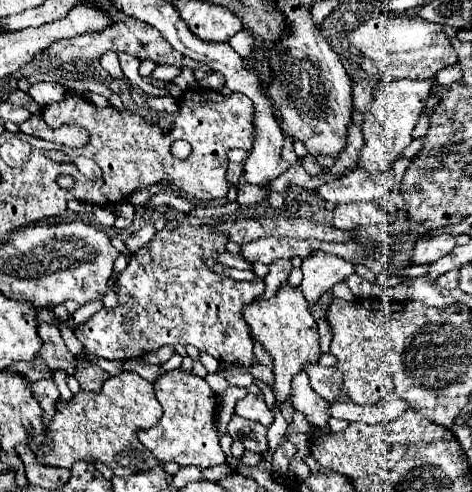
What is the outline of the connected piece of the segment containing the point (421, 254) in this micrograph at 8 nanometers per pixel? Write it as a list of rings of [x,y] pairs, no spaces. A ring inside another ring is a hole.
[[[441,233],[441,235],[423,235],[417,239],[415,243],[415,251],[413,251],[413,261],[415,263],[435,263],[437,259],[441,259],[443,255],[451,253],[451,249],[455,247],[455,239],[449,233]]]

